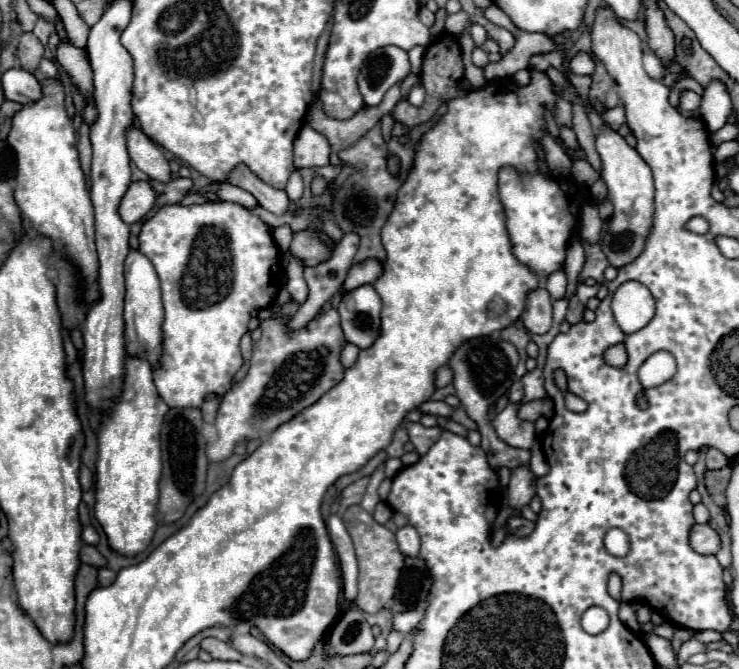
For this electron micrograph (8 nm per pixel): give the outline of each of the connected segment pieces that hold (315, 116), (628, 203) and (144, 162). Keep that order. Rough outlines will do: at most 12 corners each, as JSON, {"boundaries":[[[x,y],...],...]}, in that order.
{"boundaries":[[[399,84],[375,108],[361,108],[351,120],[335,120],[321,102],[307,124],[329,140],[333,152],[355,144],[399,100]],[[609,124],[595,136],[615,208],[601,240],[633,262],[653,222],[651,168]],[[135,126],[127,130],[127,148],[149,180],[167,184],[169,162]]]}

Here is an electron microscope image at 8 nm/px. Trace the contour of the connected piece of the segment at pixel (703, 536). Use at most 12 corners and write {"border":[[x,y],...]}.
{"border":[[695,524],[689,544],[699,554],[717,554],[721,540],[709,524]]}

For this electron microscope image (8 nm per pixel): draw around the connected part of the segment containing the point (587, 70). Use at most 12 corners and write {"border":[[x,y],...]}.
{"border":[[577,54],[569,68],[573,74],[591,74],[595,62],[589,54]]}

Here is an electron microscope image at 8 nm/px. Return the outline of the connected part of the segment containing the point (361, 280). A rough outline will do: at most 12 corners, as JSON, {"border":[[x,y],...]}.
{"border":[[379,260],[353,264],[343,290],[373,284],[383,272]]}

